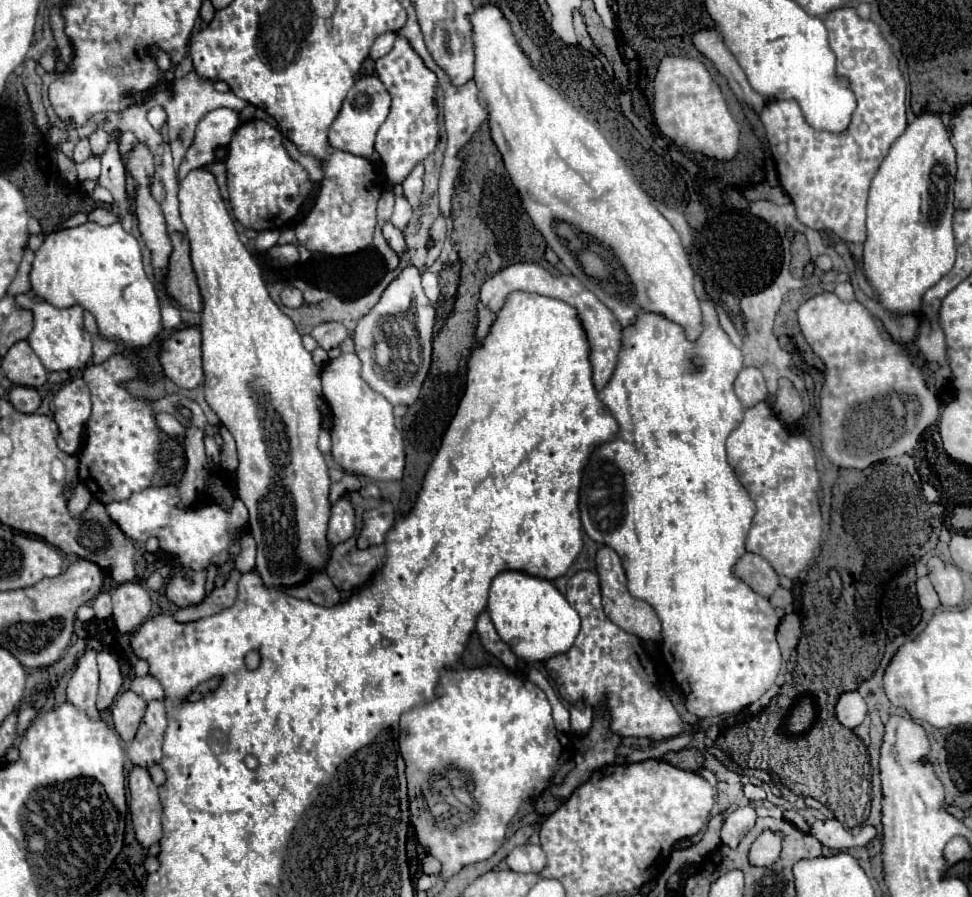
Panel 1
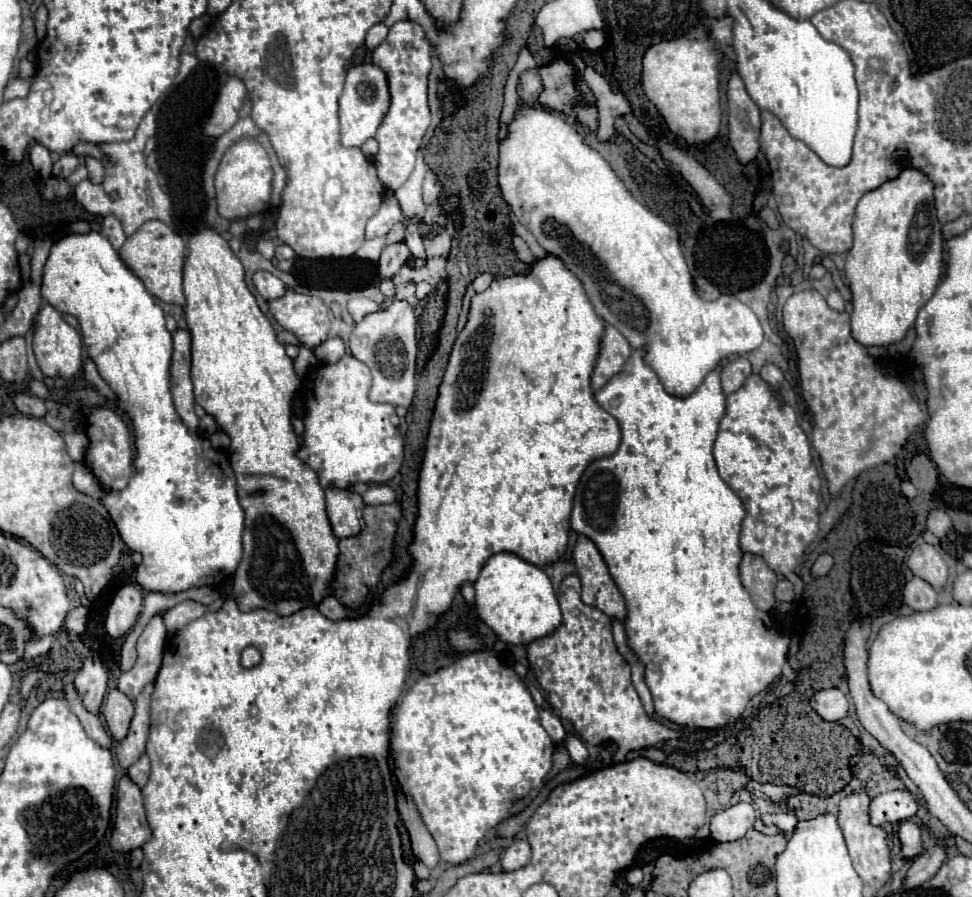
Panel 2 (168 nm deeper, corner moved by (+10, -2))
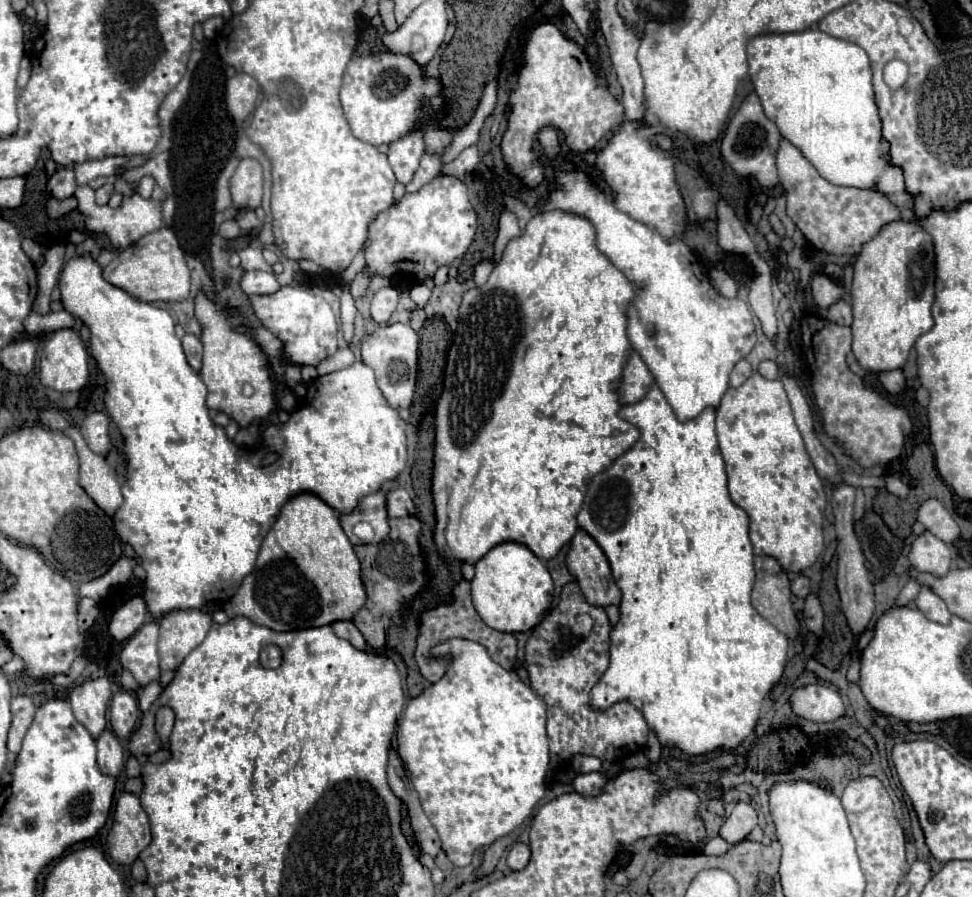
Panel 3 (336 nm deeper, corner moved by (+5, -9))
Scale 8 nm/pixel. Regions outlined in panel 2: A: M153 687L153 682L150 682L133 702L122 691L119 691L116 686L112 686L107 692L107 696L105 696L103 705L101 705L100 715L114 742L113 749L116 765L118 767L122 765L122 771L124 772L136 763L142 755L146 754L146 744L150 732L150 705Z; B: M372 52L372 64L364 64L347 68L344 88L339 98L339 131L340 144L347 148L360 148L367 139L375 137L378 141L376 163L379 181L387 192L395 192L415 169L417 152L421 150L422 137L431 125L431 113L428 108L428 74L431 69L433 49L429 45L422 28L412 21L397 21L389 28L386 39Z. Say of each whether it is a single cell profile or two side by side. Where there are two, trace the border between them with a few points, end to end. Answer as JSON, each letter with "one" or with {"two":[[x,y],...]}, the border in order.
{"A":{"two":[[135,702],[134,713],[125,736],[114,743]]},"B":{"two":[[372,64],[375,64],[385,75],[390,100],[389,106],[375,130],[375,136]]}}

